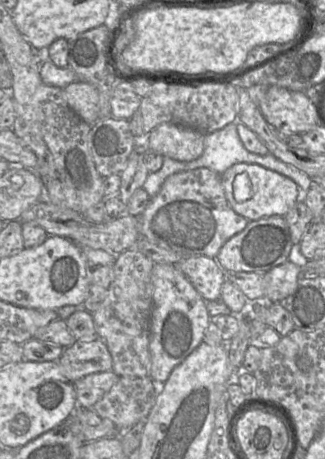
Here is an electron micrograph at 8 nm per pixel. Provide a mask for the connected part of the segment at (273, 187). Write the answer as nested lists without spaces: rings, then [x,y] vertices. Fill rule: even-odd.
[[[237,163],[221,174],[229,206],[249,221],[284,216],[302,198],[302,191],[290,178],[258,164]]]

